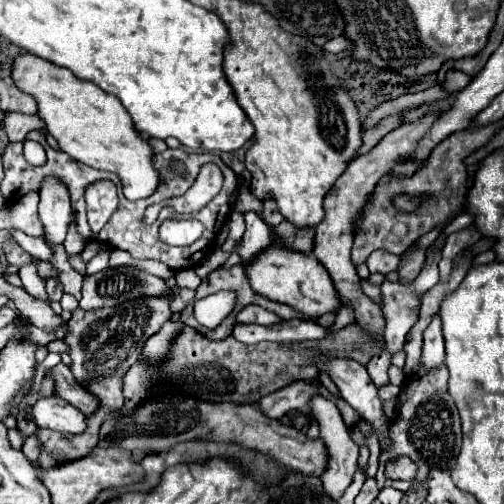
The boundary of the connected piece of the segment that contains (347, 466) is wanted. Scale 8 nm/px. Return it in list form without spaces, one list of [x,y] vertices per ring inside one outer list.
[[[316,395],[314,401],[310,401],[310,407],[312,407],[312,413],[320,425],[320,437],[324,439],[326,447],[328,447],[328,453],[330,453],[330,467],[326,469],[326,473],[322,473],[322,485],[326,489],[326,493],[332,497],[332,501],[338,501],[342,497],[342,491],[346,491],[350,487],[350,481],[358,469],[356,461],[358,461],[358,445],[350,439],[348,435],[348,427],[344,425],[342,417],[340,417],[340,411],[336,407],[334,401],[330,399],[324,399],[322,395]]]

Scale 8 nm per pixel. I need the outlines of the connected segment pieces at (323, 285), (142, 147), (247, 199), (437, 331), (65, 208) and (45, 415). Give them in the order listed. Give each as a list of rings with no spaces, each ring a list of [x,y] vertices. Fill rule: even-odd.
[[[270,245],[266,253],[258,253],[258,257],[254,257],[254,265],[244,265],[244,271],[254,293],[268,297],[270,301],[286,303],[308,317],[324,315],[334,311],[338,305],[338,293],[332,285],[332,279],[314,255],[304,255],[282,245]]]
[[[30,53],[16,55],[10,77],[20,91],[36,99],[38,117],[44,121],[46,131],[58,141],[64,153],[94,169],[116,173],[122,181],[124,197],[130,201],[138,201],[154,193],[158,173],[150,163],[152,151],[148,141],[134,131],[130,115],[114,95],[104,93],[94,83],[74,79],[68,69],[56,67],[54,63]]]
[[[240,185],[240,189],[236,189],[236,193],[234,193],[234,197],[232,197],[232,209],[238,211],[238,213],[254,211],[254,213],[260,215],[260,211],[262,211],[262,201],[256,199],[256,197],[248,191],[248,187]]]
[[[434,315],[430,325],[424,331],[424,349],[422,349],[420,361],[426,369],[432,369],[444,363],[444,337],[442,337],[440,315]]]
[[[46,177],[40,187],[40,221],[44,225],[44,241],[48,245],[62,245],[68,233],[72,205],[68,189],[54,177]]]
[[[42,397],[32,405],[32,417],[38,427],[54,429],[60,433],[82,433],[86,417],[60,397]]]

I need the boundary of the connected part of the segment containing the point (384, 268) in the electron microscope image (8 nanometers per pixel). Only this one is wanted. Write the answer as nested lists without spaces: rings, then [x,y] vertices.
[[[376,250],[368,257],[366,265],[371,274],[376,273],[390,273],[396,271],[400,263],[400,257],[391,253],[386,253],[384,250]]]

